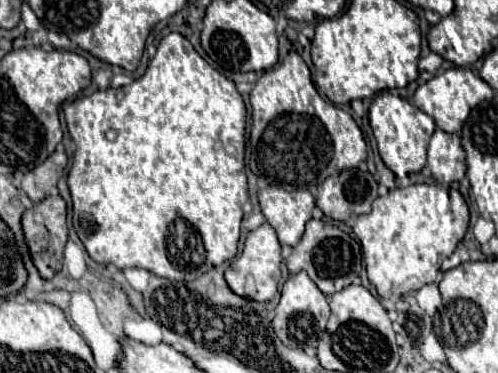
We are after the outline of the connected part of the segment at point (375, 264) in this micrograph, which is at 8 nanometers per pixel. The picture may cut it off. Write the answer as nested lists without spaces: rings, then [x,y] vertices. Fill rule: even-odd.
[[[413,184],[377,196],[373,210],[357,218],[353,232],[363,246],[369,282],[381,298],[419,290],[437,280],[441,262],[453,254],[469,226],[469,210],[457,190],[436,184]]]

